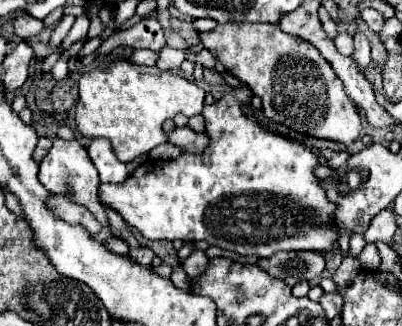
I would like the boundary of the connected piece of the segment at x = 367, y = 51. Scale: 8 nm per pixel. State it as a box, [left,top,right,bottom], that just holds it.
[353,32,371,70]

